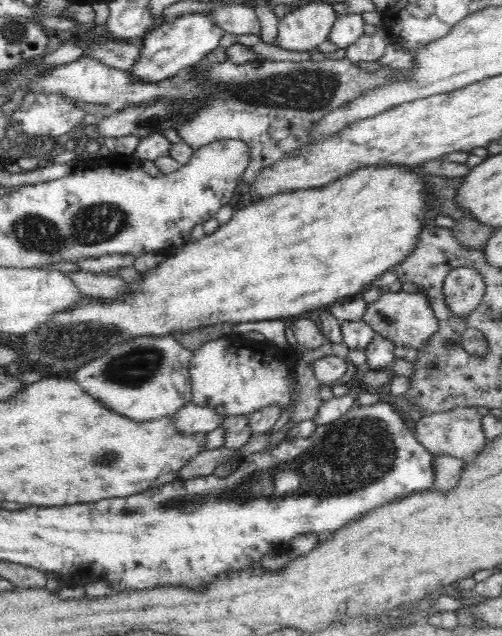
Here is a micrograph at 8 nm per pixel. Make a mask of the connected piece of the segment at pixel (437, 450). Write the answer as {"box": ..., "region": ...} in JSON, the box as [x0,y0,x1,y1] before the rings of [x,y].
{"box":[415,407,486,459],"region":[[[457,407],[422,416],[415,425],[416,439],[431,453],[458,459],[471,459],[484,447],[486,436],[482,431],[482,416],[475,407]]]}

